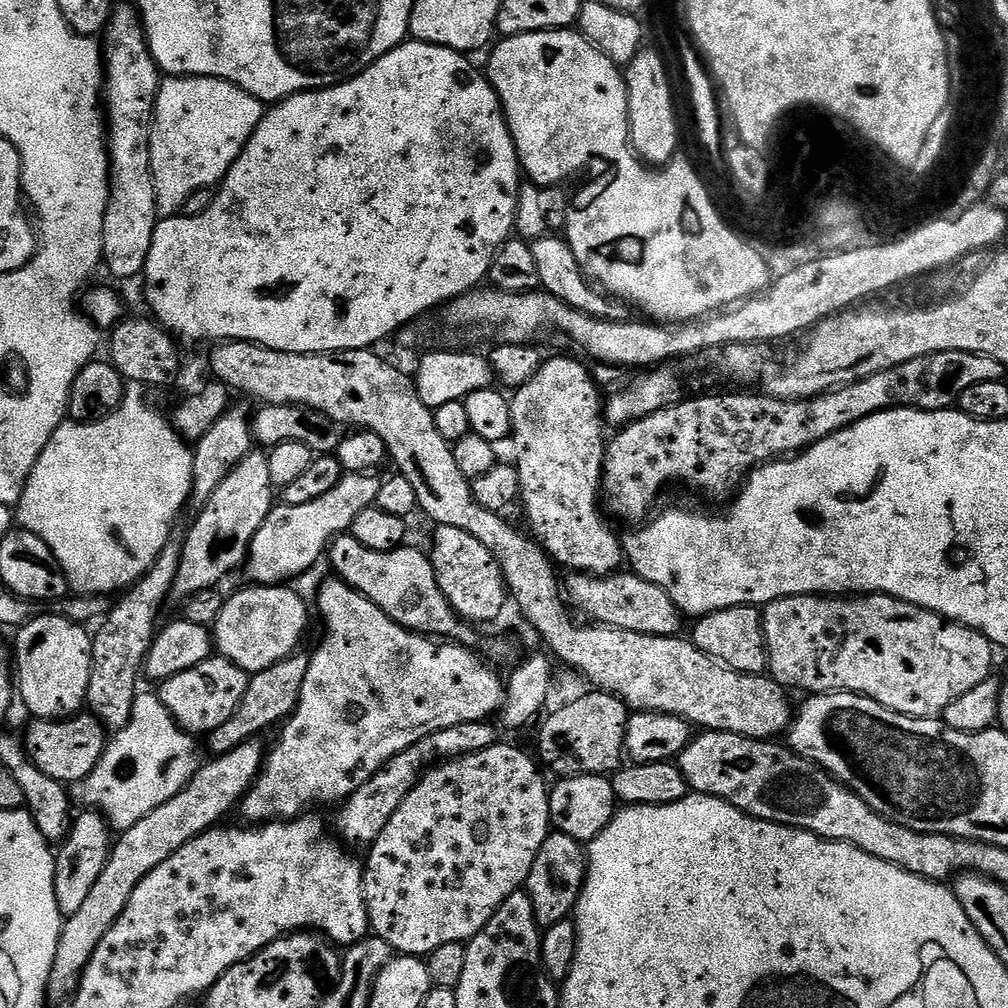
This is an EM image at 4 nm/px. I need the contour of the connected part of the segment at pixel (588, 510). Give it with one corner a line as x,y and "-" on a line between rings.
568,356
545,359
538,374
511,393
509,414
512,419
510,443
516,451
514,467
520,479
519,503
524,503
527,531
561,569
590,576
610,576
626,560
621,537
604,525
598,497
602,492
602,473
606,451
606,421
602,415
602,396
593,373

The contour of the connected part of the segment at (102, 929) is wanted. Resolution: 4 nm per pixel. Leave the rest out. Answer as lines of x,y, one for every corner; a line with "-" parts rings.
259,739
248,740
242,746
230,750
226,754
212,756
209,764
208,761
201,763
194,778
190,778
190,782
182,791
174,794
174,798
170,798
170,802
162,802
162,806
150,810
150,814
146,814
146,818
134,822
134,826
130,826
130,830
121,832
115,837
108,853
106,866
102,866
102,874
98,874
98,882
94,882
90,894
86,894
82,906
78,909
78,914
67,917
62,926
58,938
58,952
54,954
54,964
48,979
46,996
49,1001
61,1000
64,1002
75,996
76,989
80,987
82,974
86,970
94,950
98,950
98,942
102,942
102,938
106,938
106,934
110,934
110,926
114,926
114,922
118,922
122,910
126,910
126,902
130,902
130,894
138,886
138,882
142,882
142,878
146,878
146,874
150,874
150,870
154,870
154,866
162,866
162,862
166,862
166,858
170,858
170,854
174,854
179,848
186,846
186,842
217,827
223,821
220,819
231,808
233,811
243,800
245,794
251,791
252,785
260,777
260,770
266,759
265,745
262,746
260,743

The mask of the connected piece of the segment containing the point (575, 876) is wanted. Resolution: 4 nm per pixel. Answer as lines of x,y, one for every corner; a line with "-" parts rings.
549,831
546,842
542,842
542,850
538,850
538,858
534,858
534,866
530,866
526,885
530,906
534,906
534,918
541,929
554,926
573,915
587,873
585,845
561,832

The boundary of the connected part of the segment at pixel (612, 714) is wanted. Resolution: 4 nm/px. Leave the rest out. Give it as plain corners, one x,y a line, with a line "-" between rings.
588,690
585,696
562,705
557,712
550,712
543,717
544,725
536,740
536,748
540,751
539,763
549,773
557,772
555,775
560,778
569,773
608,776
621,767
630,715
630,709
623,700
608,692

